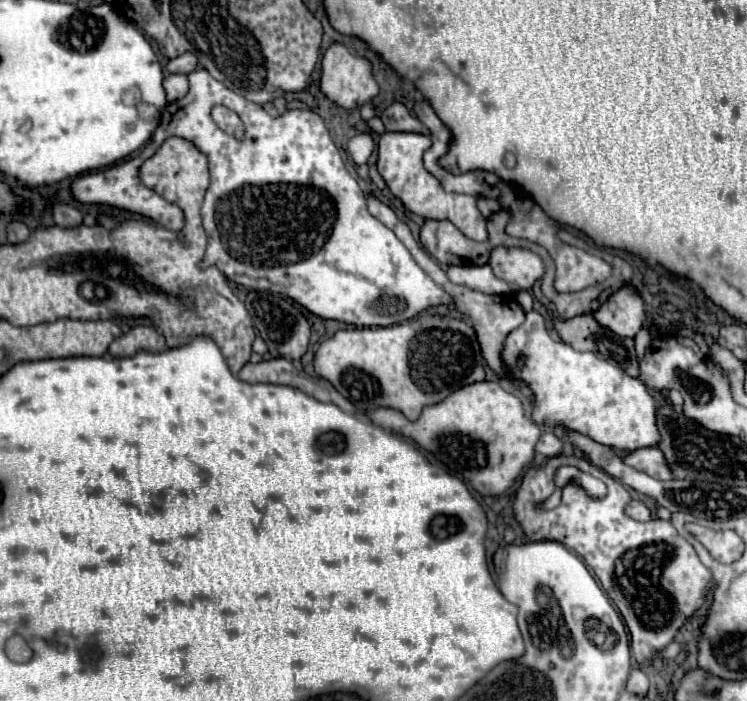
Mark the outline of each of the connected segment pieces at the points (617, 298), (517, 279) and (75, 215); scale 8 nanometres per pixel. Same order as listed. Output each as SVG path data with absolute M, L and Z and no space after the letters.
M624 286L616 294L606 300L598 312L594 312L594 318L604 326L616 332L618 336L634 338L646 322L646 304L642 296L632 288Z
M498 246L492 252L488 264L500 280L504 280L520 290L532 288L532 284L536 280L540 280L546 270L544 260L536 252L526 250L526 248Z
M64 204L54 206L52 216L54 216L54 222L62 228L76 228L82 224L82 214L70 206L64 206Z

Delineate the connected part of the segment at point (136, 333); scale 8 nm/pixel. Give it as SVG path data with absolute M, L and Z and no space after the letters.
M136 326L128 334L114 340L110 344L108 354L114 358L124 358L124 356L134 356L138 352L162 352L162 350L166 350L162 332L150 326Z

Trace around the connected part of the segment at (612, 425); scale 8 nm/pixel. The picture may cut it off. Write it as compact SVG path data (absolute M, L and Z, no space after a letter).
M530 310L526 314L526 322L506 338L502 358L506 364L506 376L524 380L532 388L536 396L532 406L532 420L536 424L568 426L600 444L628 452L660 442L660 432L656 428L656 398L648 392L646 384L638 378L628 376L622 368L596 358L592 352L578 352L564 342L552 340L548 334L546 318L540 312Z

